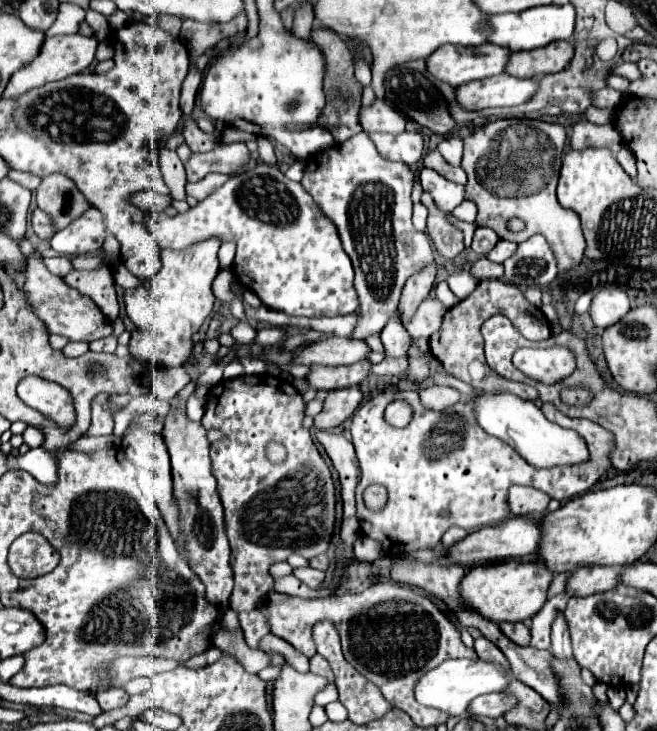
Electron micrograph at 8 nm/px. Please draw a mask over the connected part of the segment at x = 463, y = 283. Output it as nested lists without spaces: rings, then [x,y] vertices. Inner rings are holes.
[[[466,267],[454,269],[454,271],[448,275],[446,283],[450,285],[452,293],[454,293],[458,299],[466,299],[466,297],[478,287],[478,281],[470,275],[470,271],[468,271]]]

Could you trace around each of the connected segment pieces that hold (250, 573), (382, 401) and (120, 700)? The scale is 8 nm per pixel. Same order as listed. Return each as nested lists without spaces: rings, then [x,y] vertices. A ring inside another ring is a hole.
[[[270,373],[226,379],[214,385],[208,393],[202,425],[206,429],[220,429],[226,435],[220,445],[210,447],[210,457],[212,475],[218,481],[218,493],[224,505],[226,533],[232,547],[230,563],[234,571],[234,591],[230,597],[230,607],[234,611],[250,611],[264,595],[270,593],[274,583],[270,567],[274,563],[286,561],[292,553],[312,559],[330,549],[336,525],[336,489],[330,467],[310,439],[310,431],[302,427],[304,411],[306,403],[296,387]],[[272,441],[286,447],[286,459],[282,463],[272,463],[266,457],[266,447]]]
[[[406,389],[406,391],[384,391],[376,397],[372,397],[368,403],[364,403],[352,419],[350,431],[352,431],[352,443],[356,447],[356,457],[360,461],[360,483],[356,487],[356,505],[358,505],[358,521],[362,527],[364,535],[370,535],[372,539],[380,541],[384,545],[384,553],[386,555],[404,555],[410,551],[416,551],[420,547],[434,547],[440,543],[442,535],[452,527],[458,525],[462,529],[476,531],[484,525],[496,525],[504,519],[508,519],[510,509],[506,503],[506,495],[508,495],[508,487],[512,485],[528,485],[534,487],[538,491],[548,493],[552,499],[558,499],[560,503],[570,501],[572,497],[588,491],[610,467],[610,453],[614,451],[614,433],[602,429],[602,425],[590,421],[590,419],[570,419],[566,415],[562,415],[554,405],[544,403],[542,405],[542,413],[554,421],[556,425],[562,425],[566,429],[574,429],[578,431],[578,435],[582,435],[582,439],[588,445],[590,457],[588,461],[580,463],[580,465],[562,465],[562,467],[550,467],[550,469],[538,469],[530,463],[526,463],[526,459],[522,459],[510,445],[502,443],[500,439],[486,435],[472,419],[472,407],[466,401],[458,401],[454,407],[450,407],[444,413],[434,413],[434,411],[422,411],[422,403],[418,399],[418,391]],[[394,399],[402,399],[408,401],[414,409],[414,417],[410,421],[408,427],[404,429],[396,429],[390,427],[384,419],[384,411],[389,403]],[[454,415],[460,417],[460,425],[454,425],[452,419]],[[426,441],[434,441],[434,445],[424,445]],[[368,485],[382,485],[388,491],[388,501],[380,511],[372,511],[362,503],[362,493]],[[448,511],[448,515],[444,517],[442,513]]]
[[[108,689],[108,691],[102,691],[96,695],[102,711],[112,711],[112,709],[118,709],[118,707],[124,707],[128,703],[128,695],[124,689]]]

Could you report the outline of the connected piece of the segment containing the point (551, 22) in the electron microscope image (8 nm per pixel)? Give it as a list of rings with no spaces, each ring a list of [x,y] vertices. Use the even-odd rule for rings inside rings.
[[[570,3],[566,5],[542,5],[534,9],[526,9],[522,13],[502,13],[492,15],[490,23],[494,25],[494,33],[490,35],[490,43],[498,43],[508,47],[510,51],[530,51],[544,47],[558,39],[570,39],[576,25],[576,11]]]

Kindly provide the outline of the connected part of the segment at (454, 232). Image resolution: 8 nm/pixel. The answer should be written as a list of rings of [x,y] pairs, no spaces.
[[[422,193],[422,203],[428,207],[428,229],[426,233],[430,235],[432,243],[436,245],[436,251],[444,255],[446,259],[454,259],[464,251],[464,235],[462,231],[448,221],[446,211],[438,209],[430,193]]]

